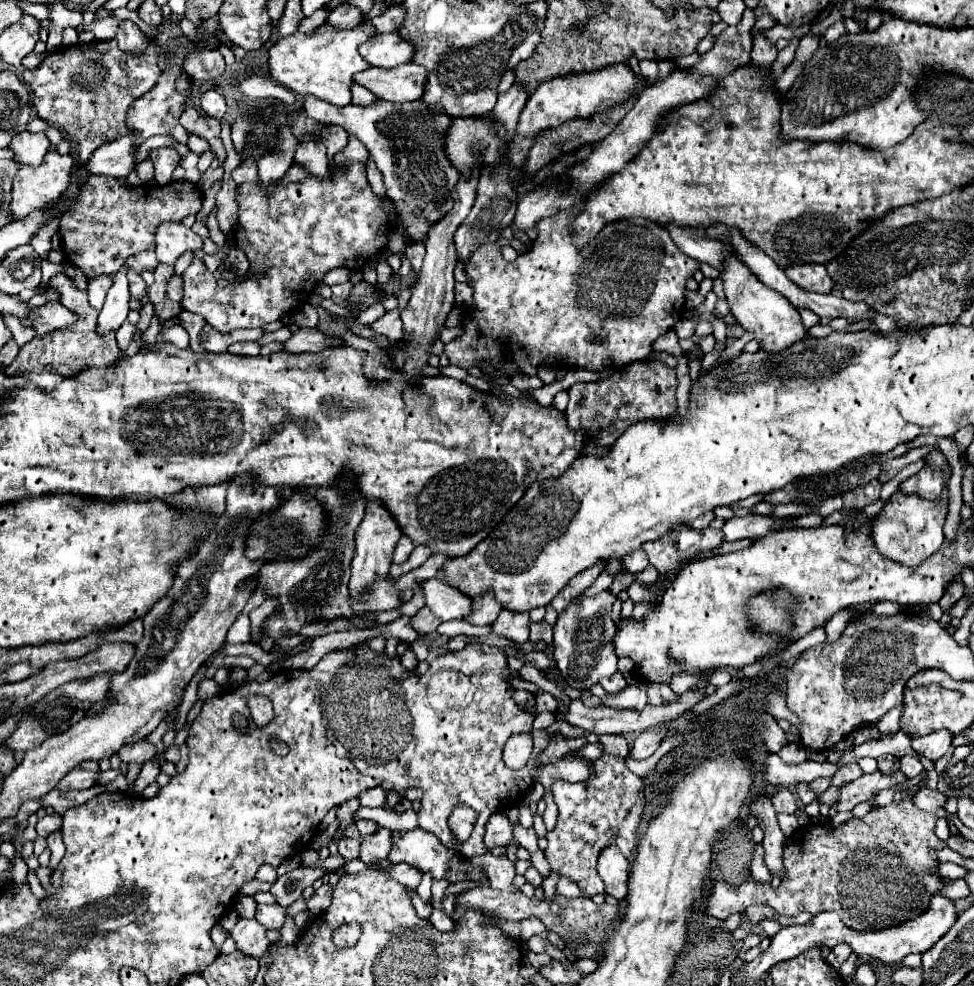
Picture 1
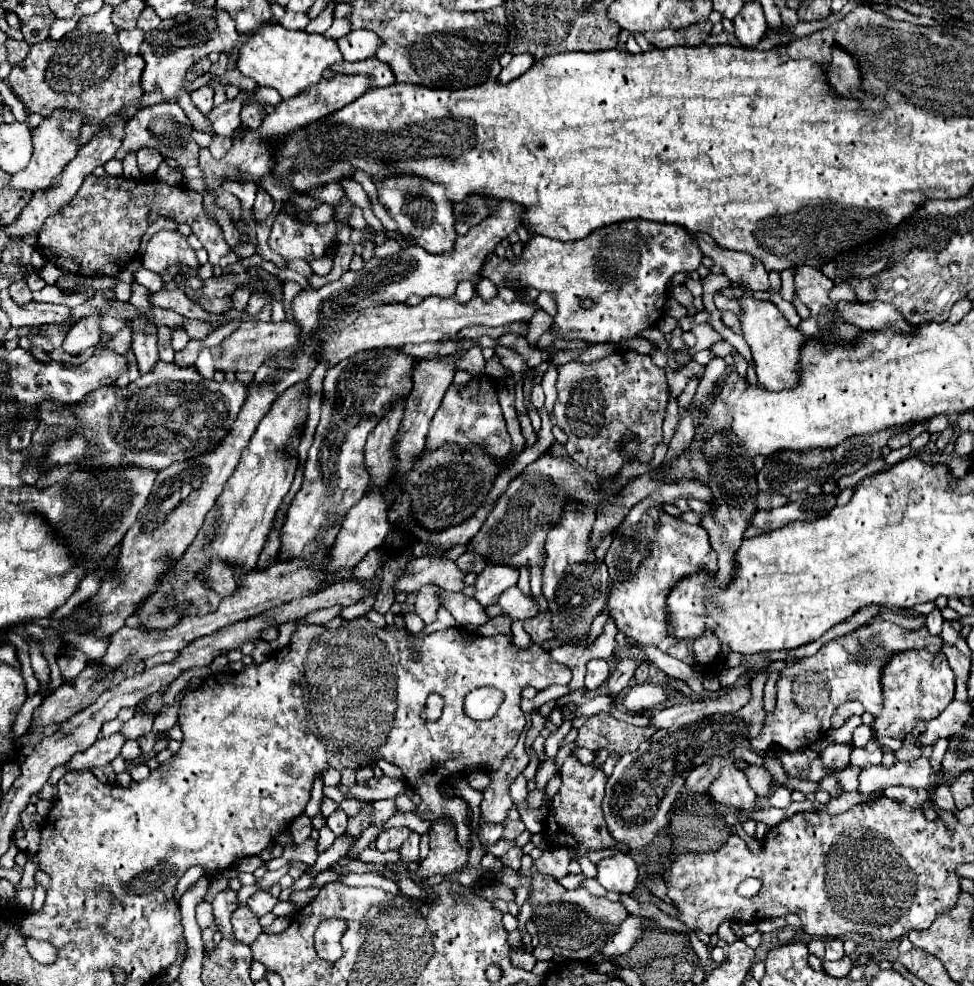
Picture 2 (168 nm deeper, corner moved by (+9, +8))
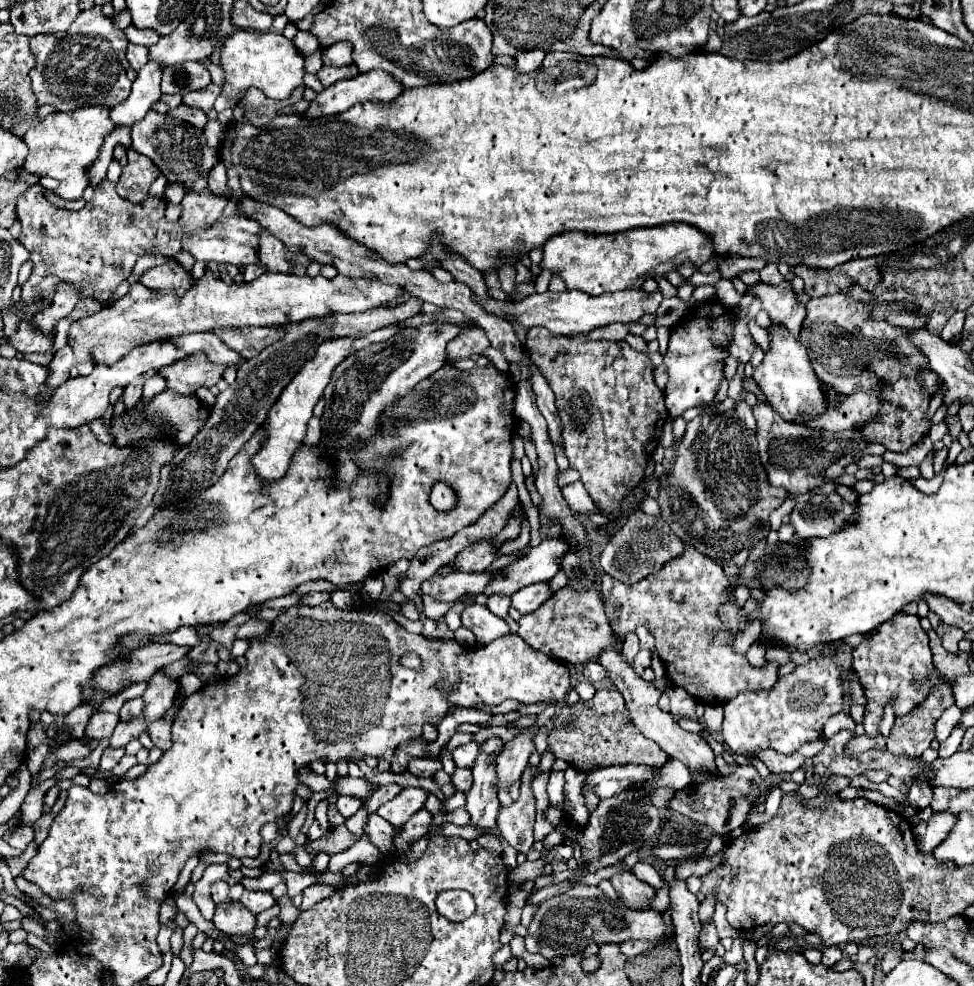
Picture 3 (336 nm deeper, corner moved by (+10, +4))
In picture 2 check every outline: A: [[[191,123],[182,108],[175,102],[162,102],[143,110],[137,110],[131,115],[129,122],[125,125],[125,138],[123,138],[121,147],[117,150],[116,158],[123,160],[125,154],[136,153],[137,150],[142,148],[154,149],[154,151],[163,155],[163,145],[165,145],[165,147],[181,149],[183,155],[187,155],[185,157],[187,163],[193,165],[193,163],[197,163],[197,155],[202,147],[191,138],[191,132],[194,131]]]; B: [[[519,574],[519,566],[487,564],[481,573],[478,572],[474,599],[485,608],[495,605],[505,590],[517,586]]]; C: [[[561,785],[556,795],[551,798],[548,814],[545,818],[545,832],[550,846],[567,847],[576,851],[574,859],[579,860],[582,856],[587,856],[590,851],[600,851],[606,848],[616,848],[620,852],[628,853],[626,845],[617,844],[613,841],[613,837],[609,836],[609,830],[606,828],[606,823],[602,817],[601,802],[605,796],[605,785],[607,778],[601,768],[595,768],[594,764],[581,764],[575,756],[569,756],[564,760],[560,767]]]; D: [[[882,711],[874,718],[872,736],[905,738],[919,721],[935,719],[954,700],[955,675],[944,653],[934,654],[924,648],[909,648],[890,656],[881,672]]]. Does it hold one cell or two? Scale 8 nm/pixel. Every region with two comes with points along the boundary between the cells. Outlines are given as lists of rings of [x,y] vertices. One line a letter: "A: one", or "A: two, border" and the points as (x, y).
A: one
B: one
C: one
D: one

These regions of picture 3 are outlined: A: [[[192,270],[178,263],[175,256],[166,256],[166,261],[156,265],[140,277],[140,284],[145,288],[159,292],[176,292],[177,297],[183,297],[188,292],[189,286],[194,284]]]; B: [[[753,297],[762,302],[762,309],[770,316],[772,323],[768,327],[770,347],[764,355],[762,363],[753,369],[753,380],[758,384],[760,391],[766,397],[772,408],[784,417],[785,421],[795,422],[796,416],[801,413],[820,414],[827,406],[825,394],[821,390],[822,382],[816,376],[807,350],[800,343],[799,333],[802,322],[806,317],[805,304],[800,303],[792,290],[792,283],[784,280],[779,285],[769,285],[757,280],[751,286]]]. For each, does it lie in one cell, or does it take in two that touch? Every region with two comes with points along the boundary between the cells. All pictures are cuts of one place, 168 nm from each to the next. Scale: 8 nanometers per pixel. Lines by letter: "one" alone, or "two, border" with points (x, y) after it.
A: one
B: two, border (772, 322), (781, 324), (796, 338)

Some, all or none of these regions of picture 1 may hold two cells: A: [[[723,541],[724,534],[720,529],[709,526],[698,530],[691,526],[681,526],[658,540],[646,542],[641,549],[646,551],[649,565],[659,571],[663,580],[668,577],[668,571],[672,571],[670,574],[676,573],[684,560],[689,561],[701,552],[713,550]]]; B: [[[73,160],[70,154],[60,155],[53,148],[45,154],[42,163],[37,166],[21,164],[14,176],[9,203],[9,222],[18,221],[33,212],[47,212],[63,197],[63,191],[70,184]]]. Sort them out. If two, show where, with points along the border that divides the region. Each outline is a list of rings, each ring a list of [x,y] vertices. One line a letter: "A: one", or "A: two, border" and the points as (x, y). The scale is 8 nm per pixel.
A: one
B: one

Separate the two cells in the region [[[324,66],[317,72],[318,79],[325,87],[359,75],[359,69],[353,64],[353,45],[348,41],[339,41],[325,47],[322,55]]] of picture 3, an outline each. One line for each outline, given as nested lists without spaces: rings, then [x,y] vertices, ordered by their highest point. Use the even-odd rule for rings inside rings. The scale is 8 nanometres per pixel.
[[[339,41],[325,47],[322,55],[324,66],[341,67],[353,64],[353,45],[348,41]]]
[[[348,64],[341,67],[323,66],[317,72],[318,79],[320,79],[324,88],[336,83],[336,81],[352,79],[352,77],[357,77],[358,75],[359,69],[356,68],[355,64]]]

